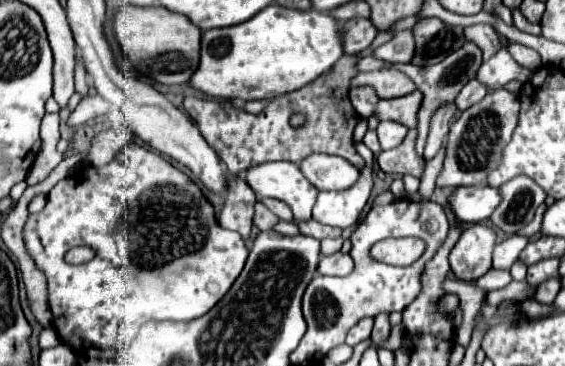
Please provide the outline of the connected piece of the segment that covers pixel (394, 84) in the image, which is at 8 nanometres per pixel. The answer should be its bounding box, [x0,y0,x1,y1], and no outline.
[350,67,416,99]

